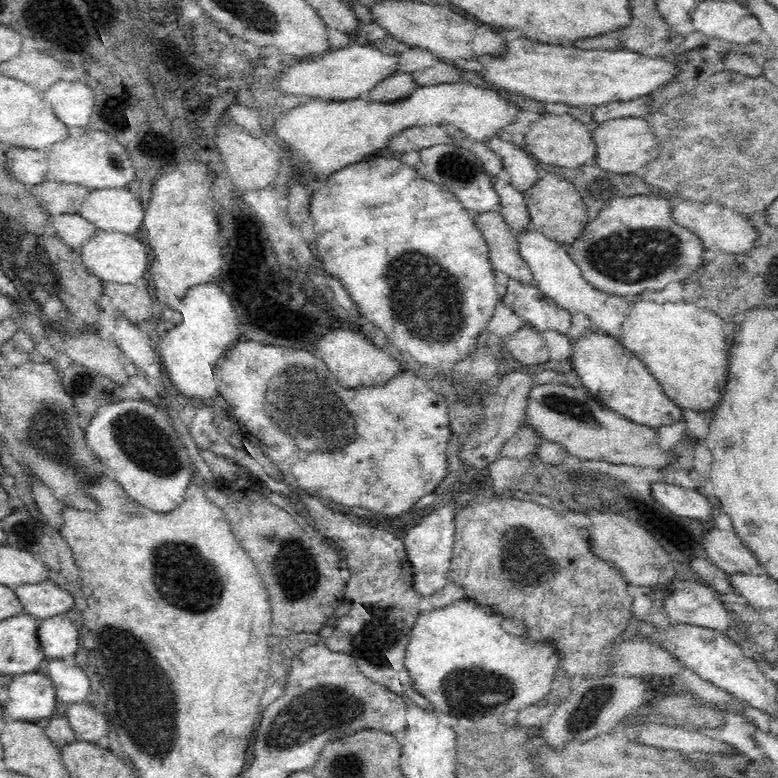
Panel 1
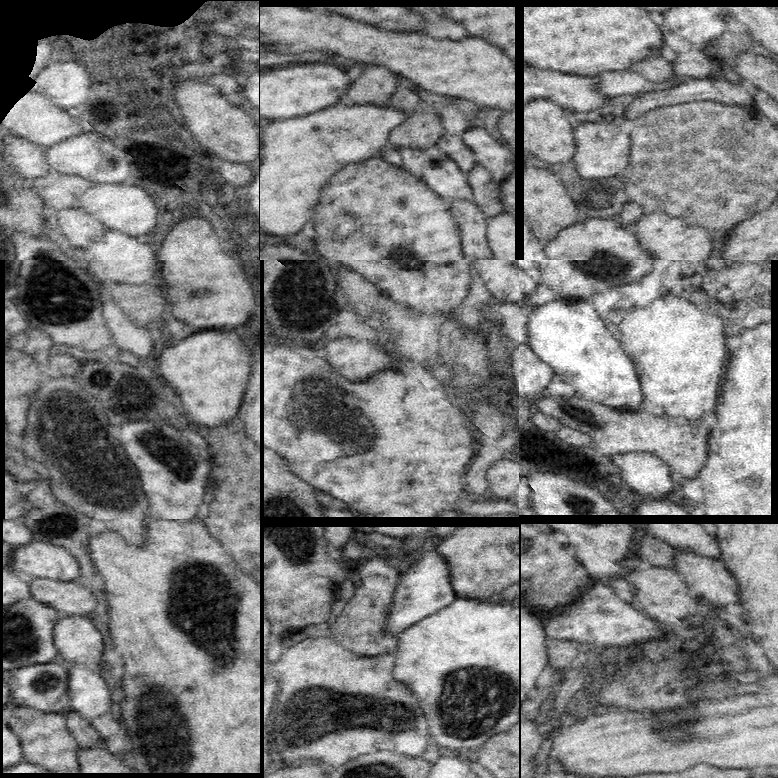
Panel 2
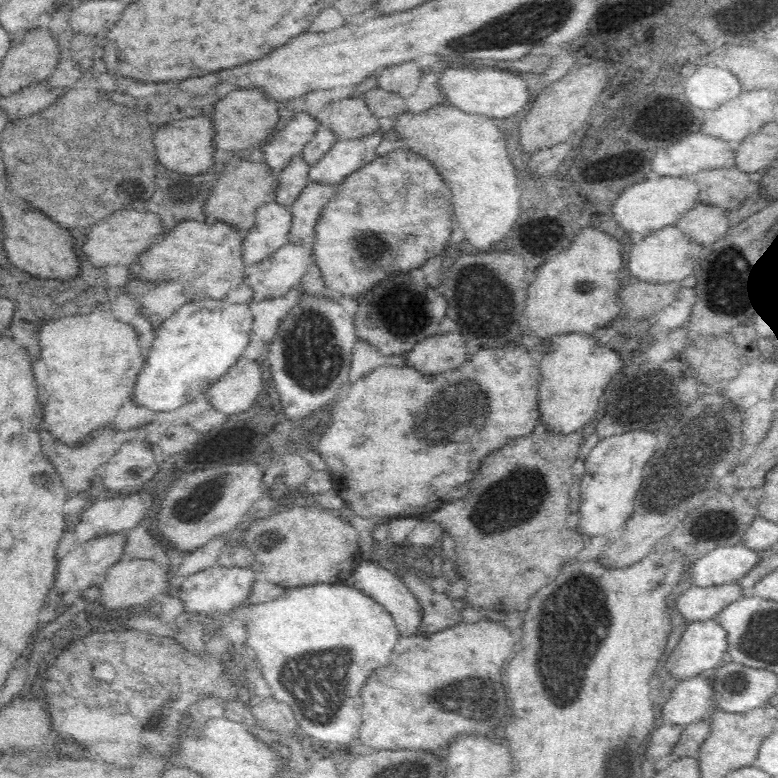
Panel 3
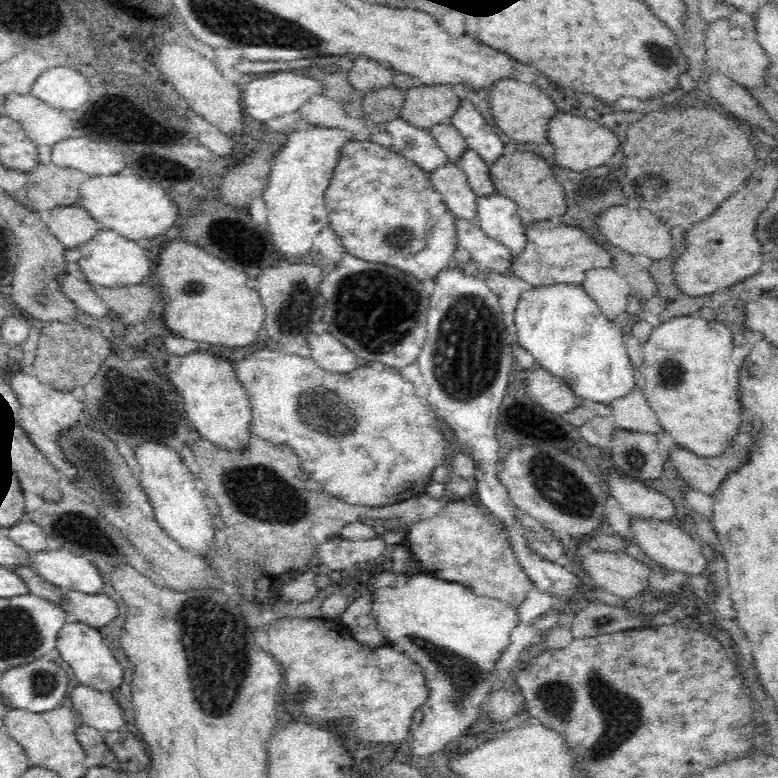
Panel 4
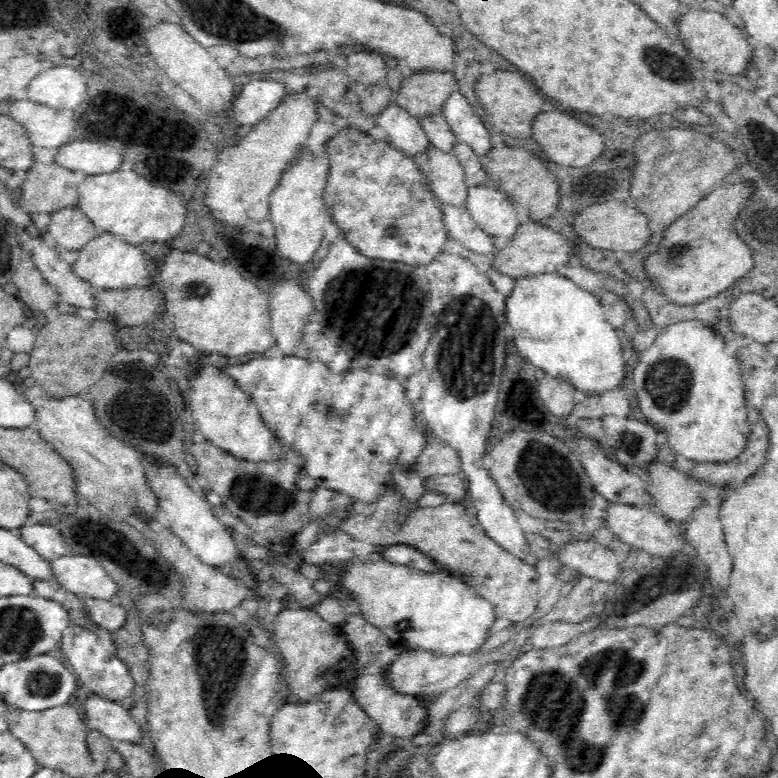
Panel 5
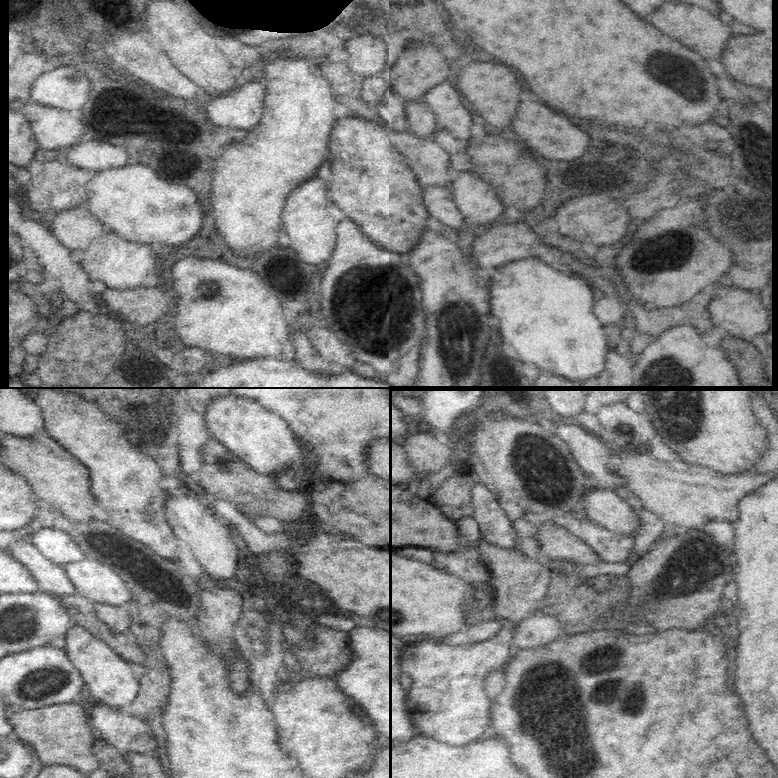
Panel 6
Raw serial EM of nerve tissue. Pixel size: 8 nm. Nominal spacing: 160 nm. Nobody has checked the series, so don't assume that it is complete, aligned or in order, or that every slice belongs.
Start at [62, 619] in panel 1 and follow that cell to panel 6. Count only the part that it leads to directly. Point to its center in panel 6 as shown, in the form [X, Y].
[109, 678]

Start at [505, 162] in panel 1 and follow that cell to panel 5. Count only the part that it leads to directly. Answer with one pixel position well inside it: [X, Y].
[466, 125]

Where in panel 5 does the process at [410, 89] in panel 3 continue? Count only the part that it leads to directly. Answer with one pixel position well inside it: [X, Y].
[367, 68]

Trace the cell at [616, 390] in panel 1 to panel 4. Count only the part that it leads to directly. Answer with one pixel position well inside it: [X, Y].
[562, 325]

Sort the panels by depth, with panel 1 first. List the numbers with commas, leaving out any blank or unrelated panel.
1, 2, 3, 4, 5, 6

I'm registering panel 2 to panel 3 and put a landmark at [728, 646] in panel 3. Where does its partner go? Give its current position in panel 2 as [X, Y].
[57, 645]

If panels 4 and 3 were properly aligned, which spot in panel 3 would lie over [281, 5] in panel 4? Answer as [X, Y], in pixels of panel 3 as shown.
[496, 5]

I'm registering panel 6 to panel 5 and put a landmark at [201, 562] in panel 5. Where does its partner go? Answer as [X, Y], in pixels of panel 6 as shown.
[200, 561]

